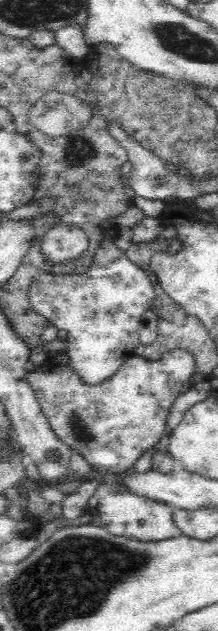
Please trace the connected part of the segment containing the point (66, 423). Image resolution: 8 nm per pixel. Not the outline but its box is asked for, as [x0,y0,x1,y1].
[26,349,195,473]

